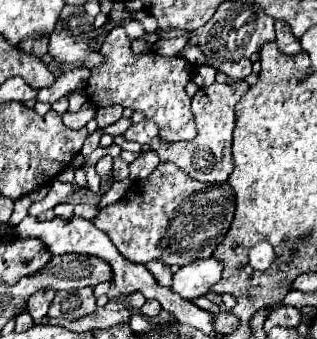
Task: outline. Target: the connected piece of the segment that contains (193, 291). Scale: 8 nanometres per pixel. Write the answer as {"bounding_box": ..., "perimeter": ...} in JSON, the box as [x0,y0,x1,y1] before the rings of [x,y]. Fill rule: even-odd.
{"bounding_box":[171,257,223,301],"perimeter":[[[215,257],[195,261],[191,265],[181,267],[173,275],[171,289],[185,301],[193,301],[197,297],[203,297],[211,289],[211,285],[219,281],[221,271],[223,271],[221,261],[217,261]]]}

